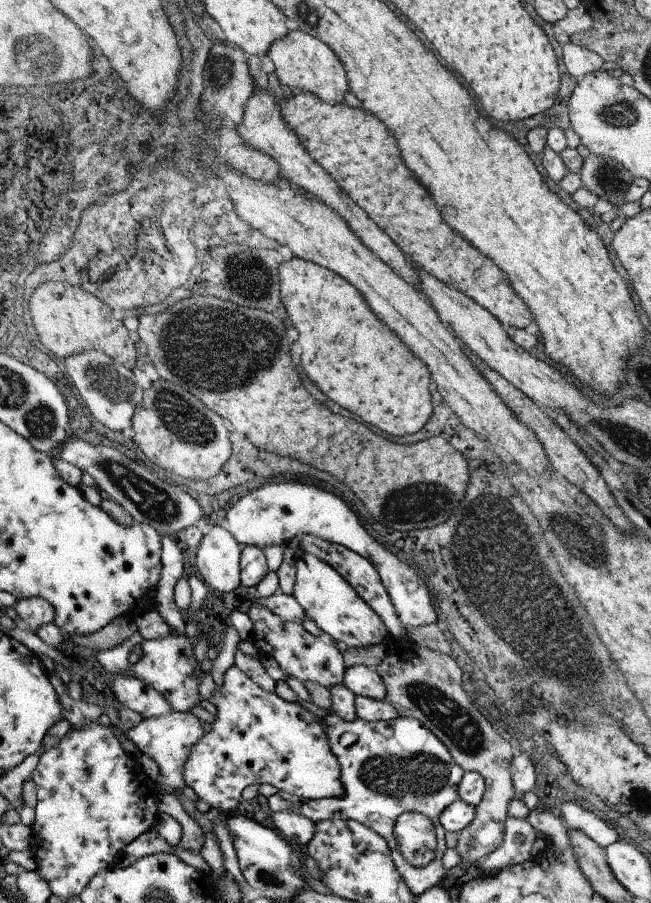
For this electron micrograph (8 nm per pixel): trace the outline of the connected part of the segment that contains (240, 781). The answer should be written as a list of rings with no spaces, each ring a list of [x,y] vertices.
[[[234,664],[225,672],[223,684],[216,688],[210,702],[216,711],[213,729],[192,747],[183,770],[186,786],[190,786],[210,808],[222,815],[232,814],[242,801],[241,794],[246,787],[264,783],[306,800],[338,797],[342,794],[341,765],[326,735],[325,722],[303,708],[298,701],[290,702],[276,691],[263,690]]]

